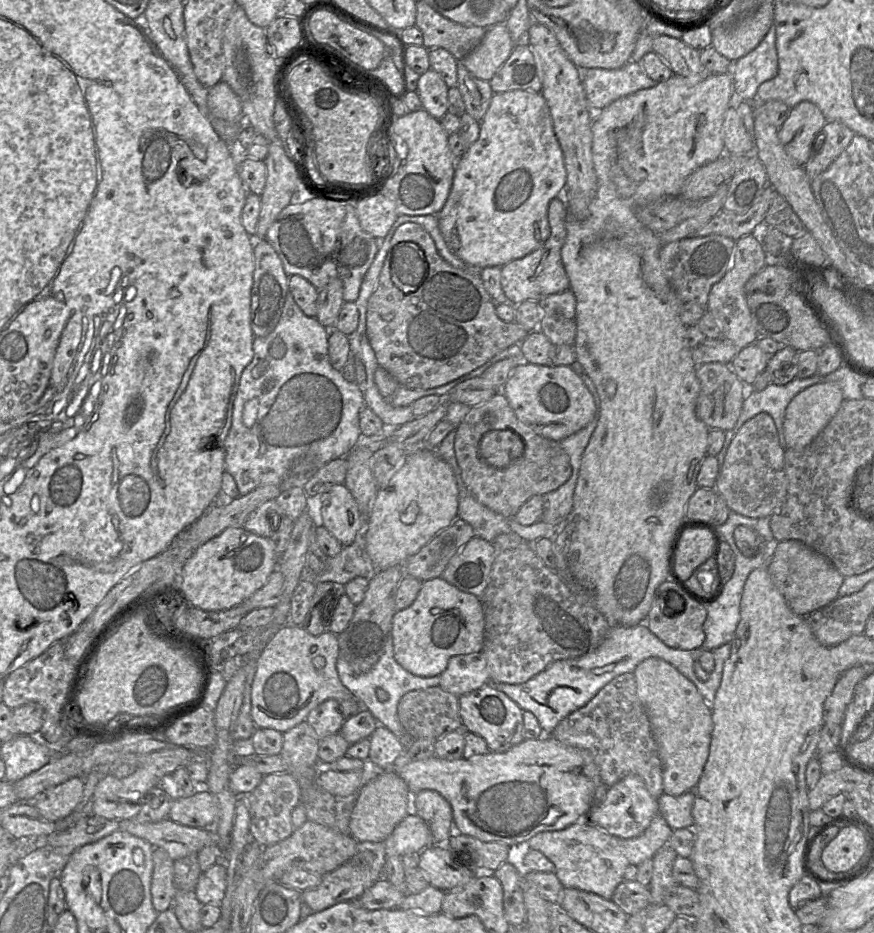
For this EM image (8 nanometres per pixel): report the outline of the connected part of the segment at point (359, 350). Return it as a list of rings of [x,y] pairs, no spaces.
[[[398,215],[386,237],[379,240],[377,254],[363,278],[358,298],[354,302],[359,312],[359,322],[357,329],[348,337],[351,355],[359,358],[365,367],[366,382],[364,391],[356,382],[347,381],[342,372],[331,365],[328,351],[329,329],[322,326],[315,317],[305,315],[295,302],[293,295],[288,291],[282,315],[275,329],[267,336],[254,336],[253,358],[241,374],[233,403],[231,427],[224,442],[224,469],[233,476],[241,496],[261,486],[279,485],[288,472],[290,464],[296,458],[310,458],[315,466],[314,472],[316,472],[329,461],[346,457],[362,442],[359,413],[365,406],[369,407],[383,421],[384,426],[402,426],[415,418],[412,405],[394,407],[381,396],[374,381],[374,373],[379,364],[366,334],[368,299],[377,287],[380,272],[395,231],[407,222],[421,225],[433,239],[441,257],[450,265],[459,269],[470,267],[447,248],[439,229],[437,215]]]

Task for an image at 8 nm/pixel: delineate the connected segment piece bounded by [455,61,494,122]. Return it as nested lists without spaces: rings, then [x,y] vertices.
[[[457,61],[457,86],[455,87],[458,87],[461,93],[466,113],[480,122],[494,94],[489,81],[476,78]]]

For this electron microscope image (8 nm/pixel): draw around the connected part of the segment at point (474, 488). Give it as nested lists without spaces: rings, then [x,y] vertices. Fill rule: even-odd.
[[[497,392],[488,401],[471,407],[455,429],[454,449],[464,486],[479,503],[508,519],[514,518],[520,507],[532,496],[544,495],[558,489],[572,474],[570,457],[560,441],[543,437],[521,422],[502,392]],[[506,429],[521,436],[524,453],[506,468],[498,469],[481,458],[479,444],[485,433]]]

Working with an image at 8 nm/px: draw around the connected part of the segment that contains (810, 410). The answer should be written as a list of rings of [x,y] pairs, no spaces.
[[[820,382],[800,391],[789,402],[784,417],[787,448],[798,450],[808,446],[835,416],[844,401],[841,386],[836,382]]]

